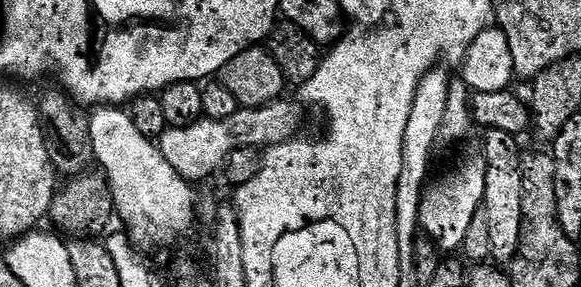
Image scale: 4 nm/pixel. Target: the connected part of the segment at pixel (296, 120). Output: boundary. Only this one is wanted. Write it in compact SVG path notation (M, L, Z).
M285 101L268 102L266 106L256 108L242 108L235 112L235 116L227 116L227 120L211 120L202 116L189 126L170 126L159 139L163 156L179 172L179 176L191 184L198 184L204 178L211 177L216 170L217 173L224 171L225 161L231 152L239 148L268 148L298 137L302 107L296 101Z

